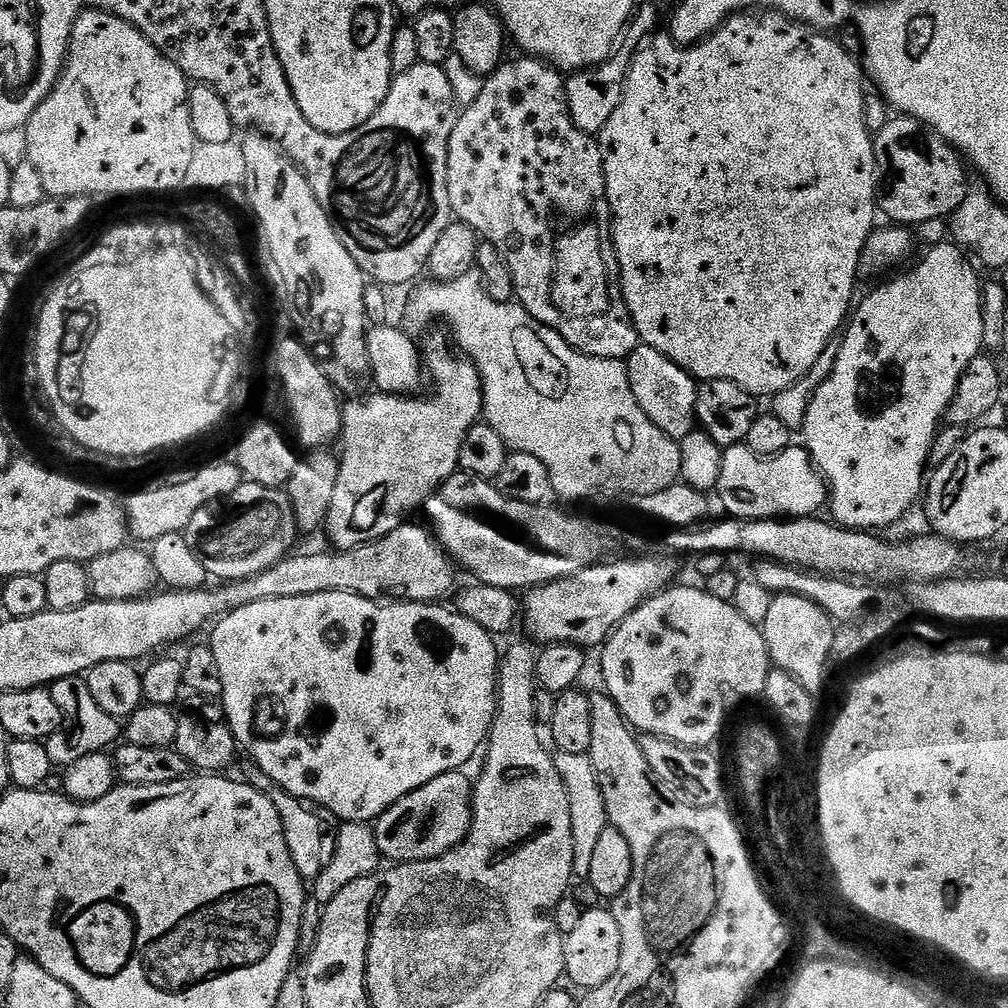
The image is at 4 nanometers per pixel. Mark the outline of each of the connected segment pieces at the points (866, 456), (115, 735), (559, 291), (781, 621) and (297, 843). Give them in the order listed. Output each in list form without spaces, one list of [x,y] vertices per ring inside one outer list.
[[[955,243],[936,244],[920,260],[920,265],[913,272],[876,288],[864,301],[855,305],[846,327],[843,329],[841,350],[838,351],[837,361],[834,362],[833,372],[829,374],[816,392],[809,398],[809,408],[806,410],[804,427],[802,429],[803,447],[807,448],[812,463],[816,465],[821,476],[824,477],[830,489],[830,508],[832,504],[831,519],[841,528],[854,528],[857,530],[880,530],[896,524],[912,507],[917,507],[922,493],[926,488],[926,472],[929,467],[928,456],[932,453],[932,443],[936,441],[936,434],[942,427],[950,402],[956,393],[958,382],[970,366],[975,356],[981,355],[983,349],[983,322],[981,306],[982,280],[976,277],[977,265],[966,255],[963,248]]]
[[[71,676],[55,680],[50,686],[50,691],[54,703],[62,714],[59,730],[46,741],[47,750],[53,762],[60,762],[60,760],[71,762],[78,758],[86,758],[86,754],[91,752],[111,749],[121,739],[119,738],[120,728],[122,728],[121,721],[106,714],[106,710],[102,710],[102,706],[94,702],[94,694],[90,694],[87,679]]]
[[[592,222],[572,227],[568,234],[557,239],[553,248],[551,299],[561,316],[592,318],[601,316],[609,308],[608,271],[605,266],[604,246],[599,230]]]
[[[794,594],[773,595],[766,622],[762,625],[768,659],[775,667],[789,671],[813,694],[819,694],[824,688],[824,671],[832,660],[832,647],[838,631],[831,616],[822,610],[810,598]]]
[[[241,759],[236,766],[238,778],[241,783],[250,786],[259,793],[266,794],[274,803],[274,808],[282,821],[283,834],[286,837],[286,844],[290,849],[290,856],[294,861],[295,869],[298,870],[305,881],[313,881],[320,876],[322,870],[330,864],[333,857],[334,846],[337,842],[339,827],[332,811],[319,807],[306,799],[299,799],[282,790],[270,774],[252,760]]]

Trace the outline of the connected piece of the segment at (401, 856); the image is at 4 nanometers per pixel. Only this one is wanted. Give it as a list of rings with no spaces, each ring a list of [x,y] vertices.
[[[463,771],[442,774],[434,778],[434,782],[426,782],[418,790],[406,794],[390,810],[382,813],[379,820],[375,821],[374,831],[378,850],[381,857],[388,862],[411,862],[414,860],[432,860],[436,856],[446,854],[452,848],[457,848],[468,837],[468,831],[472,825],[472,790],[474,787],[471,779],[464,777]]]

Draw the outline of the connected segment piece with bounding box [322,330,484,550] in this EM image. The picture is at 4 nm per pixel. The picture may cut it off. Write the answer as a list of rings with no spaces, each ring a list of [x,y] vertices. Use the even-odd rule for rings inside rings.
[[[429,331],[425,338],[424,344],[422,340],[422,360],[426,365],[426,372],[432,375],[432,380],[436,385],[432,388],[432,396],[424,396],[425,394],[413,394],[410,396],[388,396],[385,392],[377,391],[376,396],[364,396],[361,400],[352,400],[343,405],[343,416],[341,418],[341,428],[339,433],[339,443],[344,443],[338,448],[338,459],[340,461],[340,473],[336,479],[334,486],[334,499],[330,502],[330,510],[328,517],[324,519],[322,525],[323,531],[328,531],[328,540],[333,549],[343,550],[346,548],[357,548],[363,544],[369,544],[371,540],[382,538],[386,534],[390,534],[390,530],[394,530],[400,524],[405,523],[409,519],[408,516],[412,511],[423,509],[425,502],[441,488],[451,476],[455,476],[460,467],[460,455],[462,454],[462,442],[466,438],[466,434],[476,424],[481,423],[482,413],[484,410],[484,387],[482,386],[482,378],[480,371],[473,366],[471,360],[463,354],[457,354],[450,347],[450,336],[447,331],[441,332]]]

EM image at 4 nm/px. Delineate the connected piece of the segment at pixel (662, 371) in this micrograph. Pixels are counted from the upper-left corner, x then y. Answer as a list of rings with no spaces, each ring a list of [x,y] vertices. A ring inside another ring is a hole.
[[[641,342],[626,361],[630,390],[646,418],[662,430],[671,440],[682,442],[697,427],[696,389],[697,381],[682,366],[678,366],[666,354],[654,350],[649,344]]]

